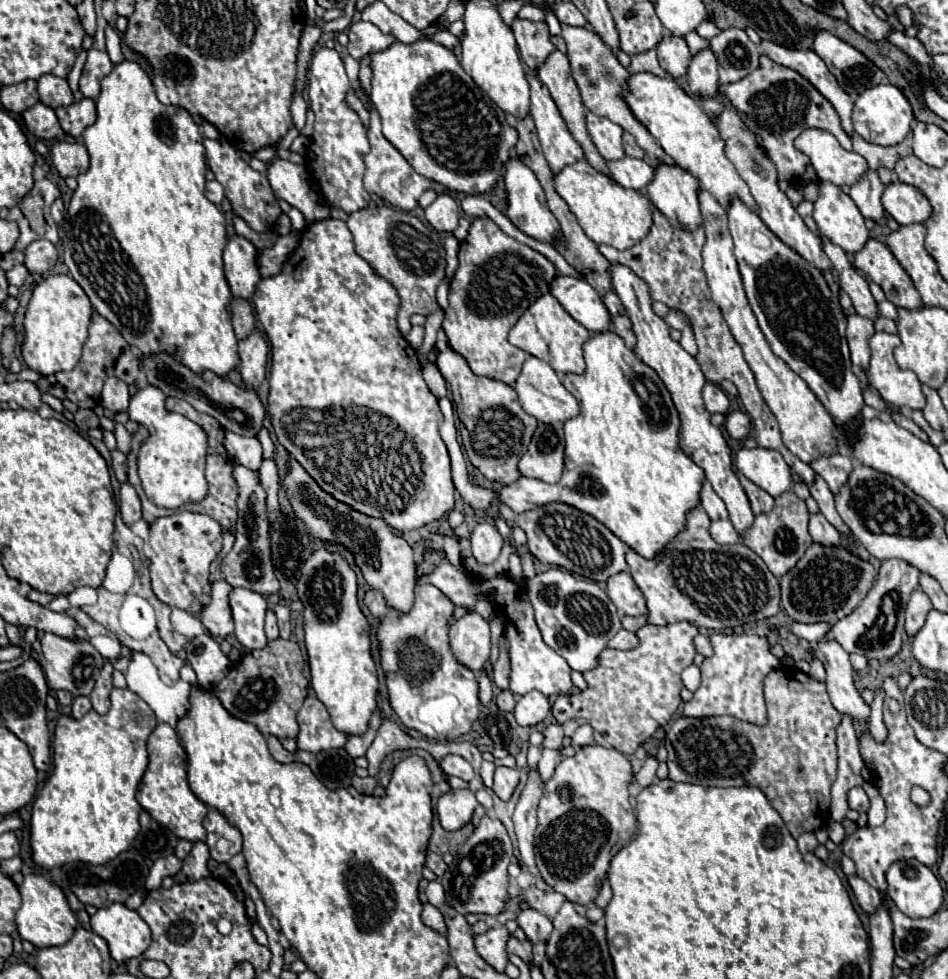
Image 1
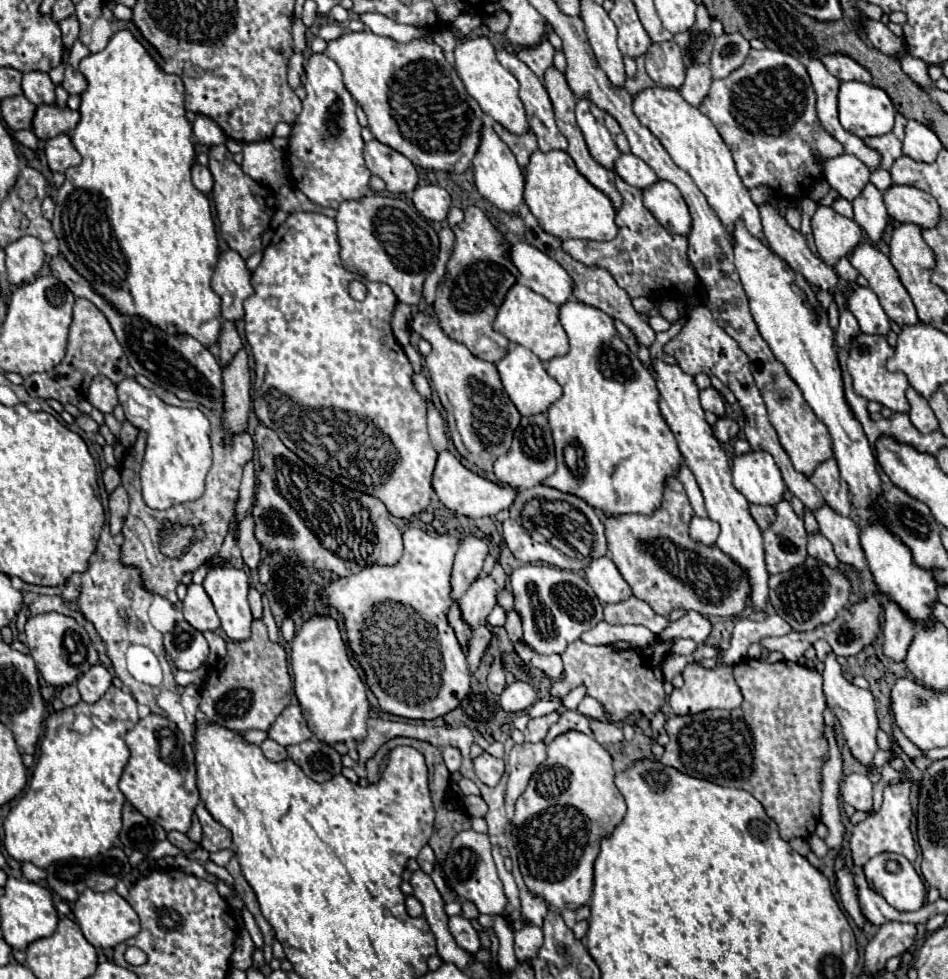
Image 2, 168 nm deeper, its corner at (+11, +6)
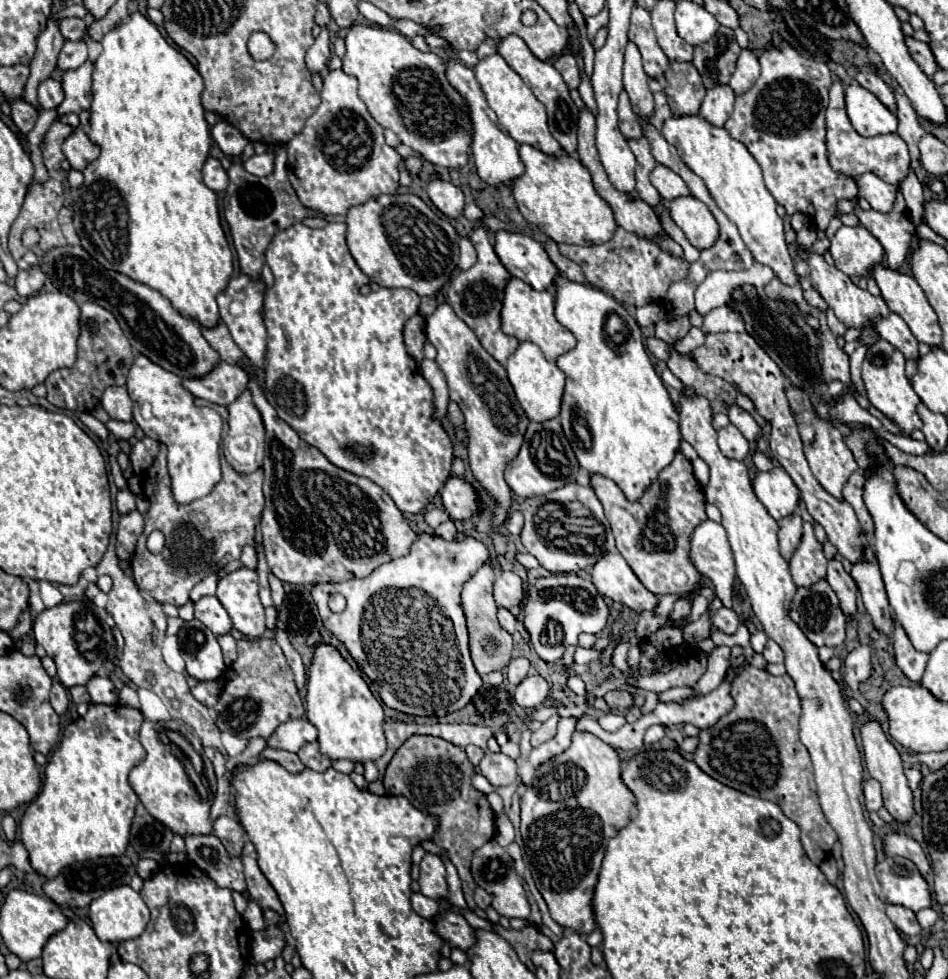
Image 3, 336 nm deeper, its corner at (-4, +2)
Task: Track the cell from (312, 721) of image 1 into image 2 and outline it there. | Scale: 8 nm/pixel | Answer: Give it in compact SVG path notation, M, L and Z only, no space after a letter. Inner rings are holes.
M299 703L287 705L283 713L277 717L277 721L273 723L273 727L269 729L269 739L277 741L283 747L303 743L311 737L313 737L313 731L307 719L303 717L303 709Z

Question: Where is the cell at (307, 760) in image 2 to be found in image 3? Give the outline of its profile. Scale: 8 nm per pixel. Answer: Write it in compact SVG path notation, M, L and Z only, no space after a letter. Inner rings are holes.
M306 743L306 745L298 751L298 757L300 757L300 761L302 761L308 769L320 771L320 773L326 771L326 769L332 765L332 761L330 761L328 757L320 755L318 743Z

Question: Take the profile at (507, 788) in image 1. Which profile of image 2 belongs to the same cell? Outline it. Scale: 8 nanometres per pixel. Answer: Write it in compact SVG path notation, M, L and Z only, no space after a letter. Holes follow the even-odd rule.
M483 753L481 757L477 757L473 761L473 767L475 767L475 775L479 777L479 781L483 781L487 787L495 787L505 771L503 759L491 757L489 753Z

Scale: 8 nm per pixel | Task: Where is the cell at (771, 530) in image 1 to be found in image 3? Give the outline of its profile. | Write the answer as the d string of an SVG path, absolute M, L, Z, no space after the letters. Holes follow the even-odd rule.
M804 522L802 543L794 557L790 559L790 573L798 587L812 587L814 583L826 579L828 559L822 553L822 545L814 537L812 523Z

